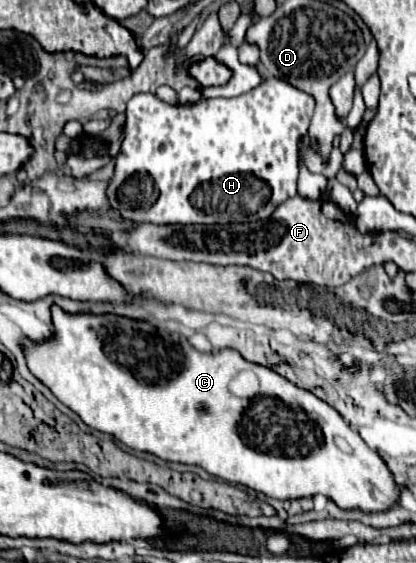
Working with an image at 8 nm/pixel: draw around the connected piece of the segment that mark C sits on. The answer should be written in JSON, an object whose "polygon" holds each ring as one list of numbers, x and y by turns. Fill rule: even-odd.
{"polygon":[[54,306,52,310,52,320,54,320,54,330,58,334,58,338,54,338,54,346,38,346,38,350,26,350,26,358,28,358,28,366,32,370,32,374,44,382,52,392,54,396,64,402,68,408,72,408,84,424,88,424,90,428,98,430,98,432,104,432,104,434,110,434,114,436,116,440,120,440,122,444,130,446,132,450,142,450,142,452,150,452,150,454,156,454,158,458,166,460,166,462,180,462,180,464,198,464,202,466,208,474,212,476,218,476,230,484,242,484,242,486,248,486,256,492,262,492,270,498,278,498,278,500,294,500,294,498,308,498,308,496,316,496,316,494,322,494,326,498,330,498,332,502,336,502,342,510,362,510,362,512,384,512,384,510,390,510,398,498,400,498,400,488,390,472,390,468,386,466,386,462,380,458,380,454,376,450,372,450,362,438,358,432,354,432,344,420,342,416,332,408,328,406,326,402,322,402,320,398,316,398,314,394,310,394,308,390,298,390,298,386,294,386,292,382,286,382,286,378,282,378,280,374,276,374,274,370,266,370,266,366,258,366,258,364,252,364,252,362,246,362,236,350,220,350,220,352,214,352,214,354,202,354,198,350,194,350,190,346,190,350,180,350,180,348,174,348,170,350,160,350,156,348,156,336,154,336,154,328,148,326,148,324,142,324,142,322,134,322,134,320,128,320,128,318,120,318,120,316,92,316,92,314,78,314,78,316,70,316,66,312,62,312,58,306],[242,370,252,370,258,378,260,384,268,384,268,392,260,392,260,404,252,410,254,410,254,436,252,440,248,438,248,434,244,434,240,430,240,420,244,416,244,410,248,408,248,400,246,398,234,398,228,390,228,384,236,378,236,374,240,374]]}

